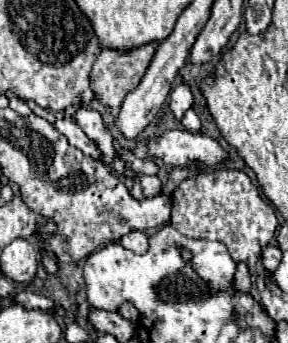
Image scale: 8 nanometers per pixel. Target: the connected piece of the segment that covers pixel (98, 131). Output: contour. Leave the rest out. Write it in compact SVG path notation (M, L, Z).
M77 104L75 106L75 120L81 126L81 130L99 144L99 148L103 148L103 156L107 156L107 166L111 166L113 162L113 136L111 132L105 128L101 114L93 108L89 108L87 104Z

